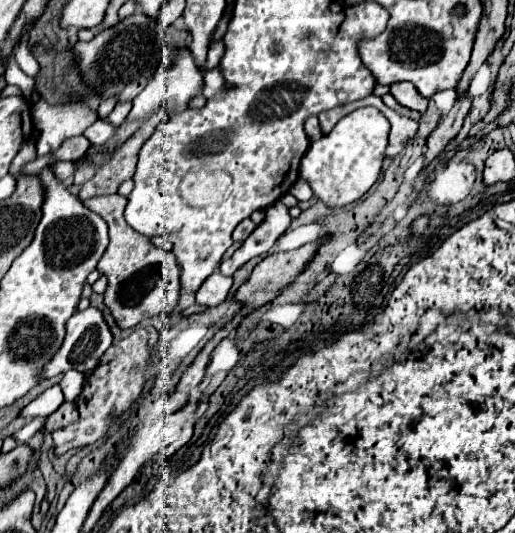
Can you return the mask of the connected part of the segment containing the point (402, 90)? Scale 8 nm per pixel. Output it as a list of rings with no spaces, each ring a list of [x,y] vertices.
[[[397,82],[397,84],[391,84],[391,94],[395,96],[395,100],[411,110],[419,110],[419,112],[425,112],[427,110],[427,104],[429,100],[427,98],[421,98],[421,94],[417,94],[417,88],[411,84],[411,82]]]

